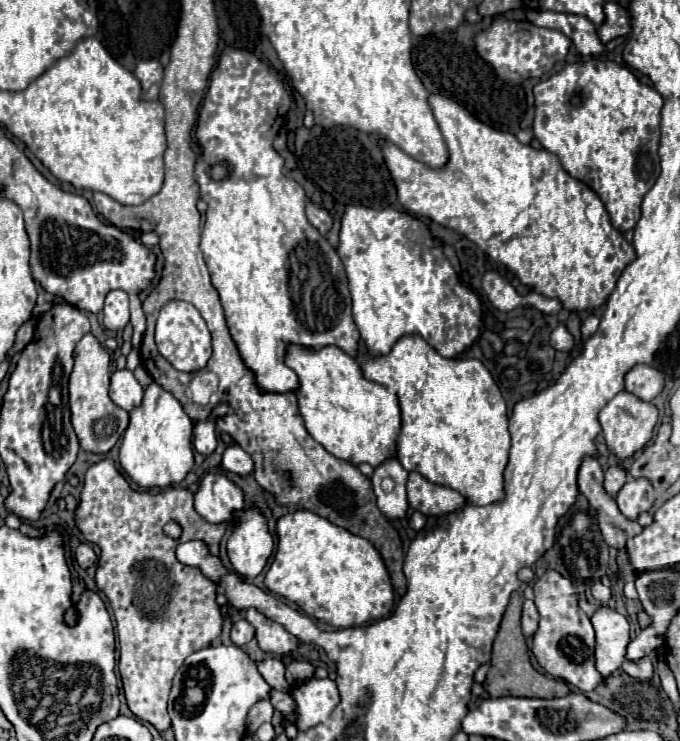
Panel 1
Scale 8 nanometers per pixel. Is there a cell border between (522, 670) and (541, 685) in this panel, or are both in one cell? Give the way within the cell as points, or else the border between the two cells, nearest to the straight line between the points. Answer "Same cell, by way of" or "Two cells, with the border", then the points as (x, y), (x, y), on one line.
Same cell, by way of (532, 678)

